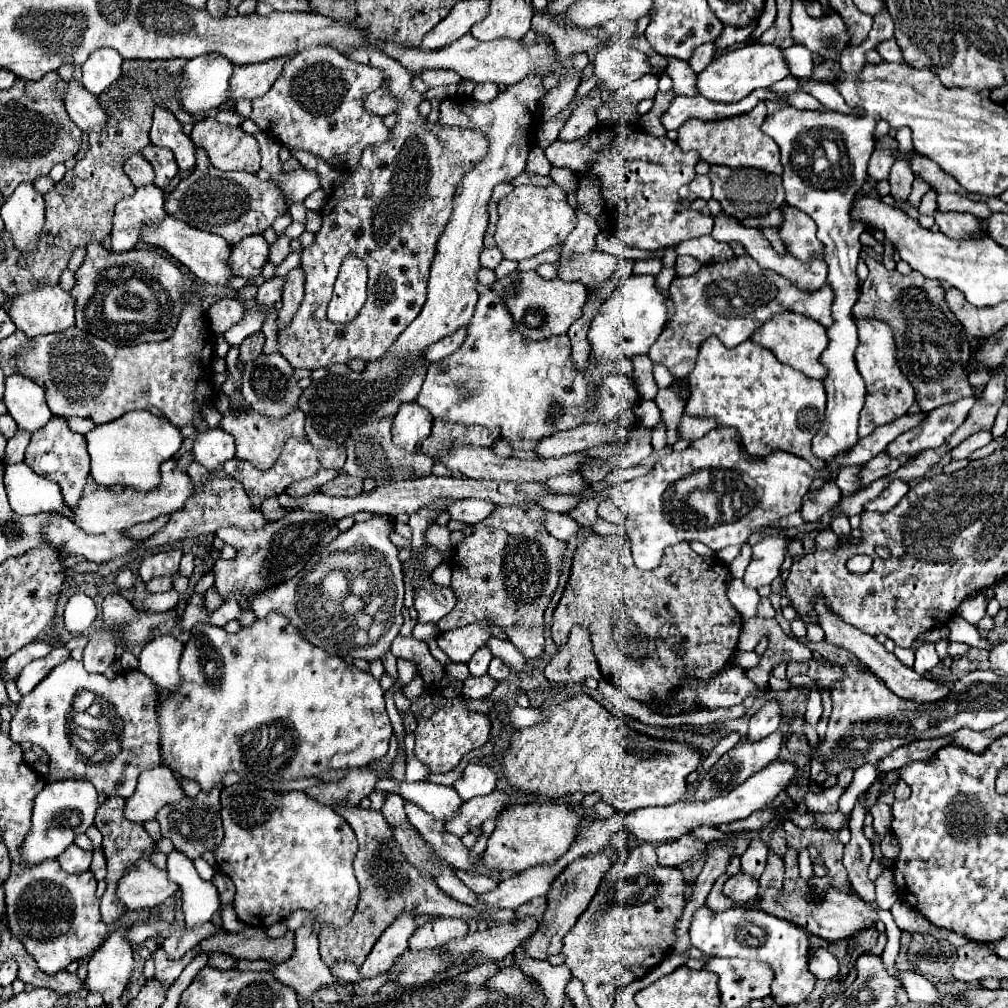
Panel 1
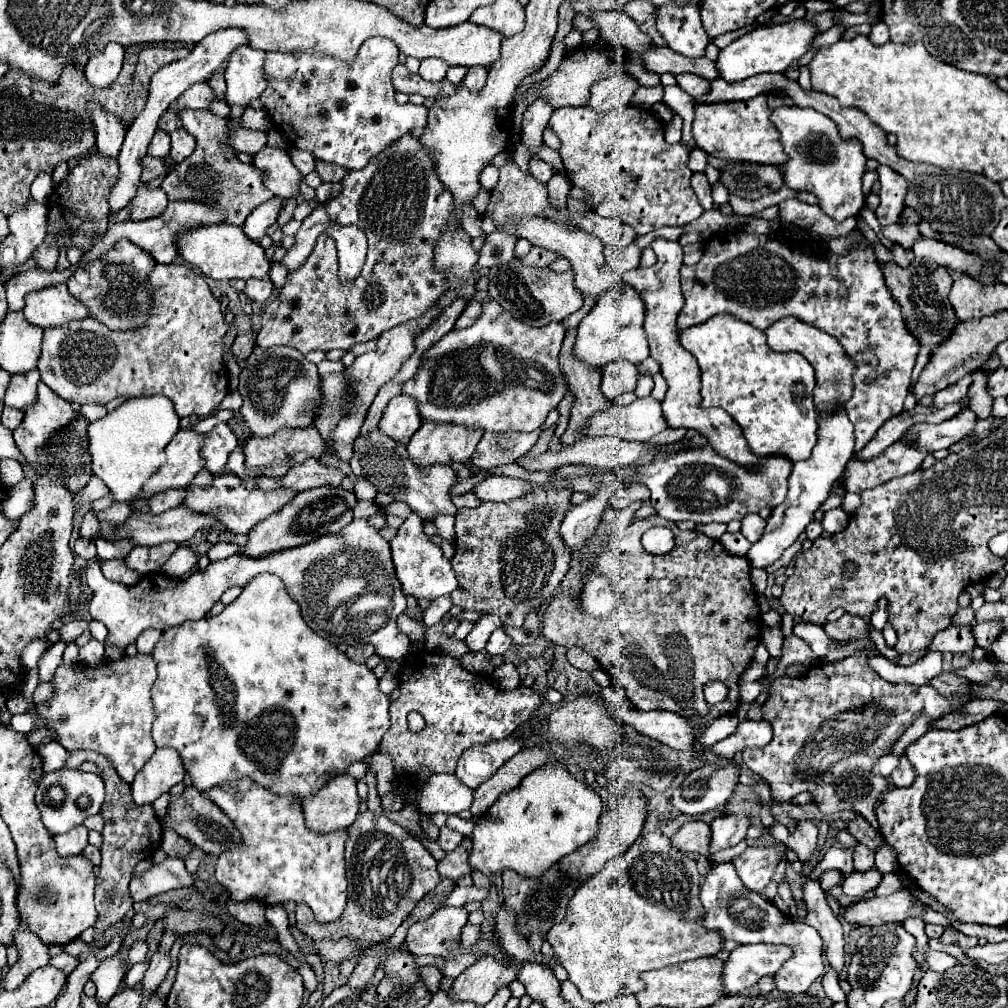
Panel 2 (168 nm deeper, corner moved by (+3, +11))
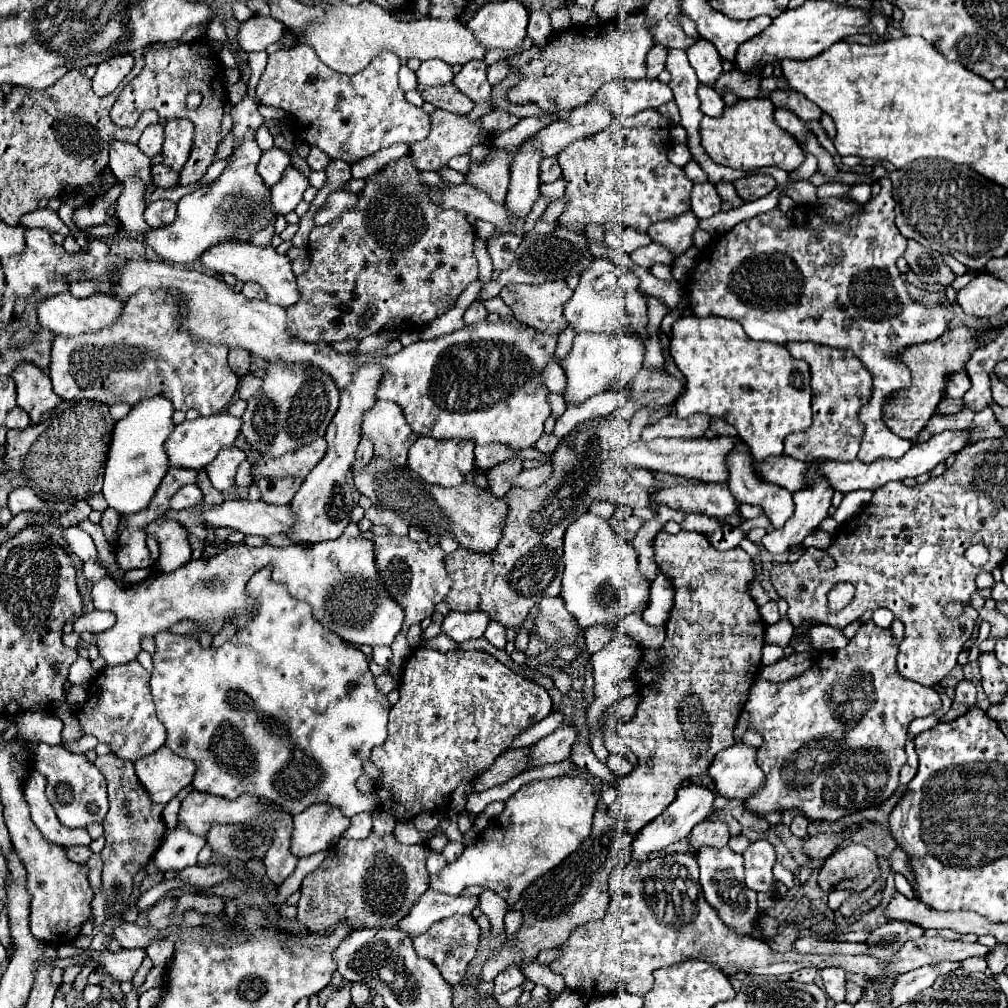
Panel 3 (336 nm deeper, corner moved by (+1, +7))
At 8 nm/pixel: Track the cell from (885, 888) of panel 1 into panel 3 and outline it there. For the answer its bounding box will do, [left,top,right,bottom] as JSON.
[961,958,988,972]

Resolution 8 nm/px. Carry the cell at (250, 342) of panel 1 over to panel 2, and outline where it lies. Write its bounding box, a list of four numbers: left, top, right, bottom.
[232,334,256,360]

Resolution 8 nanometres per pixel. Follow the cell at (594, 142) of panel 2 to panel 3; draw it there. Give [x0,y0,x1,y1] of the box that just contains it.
[558,108,694,232]

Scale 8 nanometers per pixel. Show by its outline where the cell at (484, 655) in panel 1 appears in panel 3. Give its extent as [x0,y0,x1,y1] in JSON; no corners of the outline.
[442,612,490,642]

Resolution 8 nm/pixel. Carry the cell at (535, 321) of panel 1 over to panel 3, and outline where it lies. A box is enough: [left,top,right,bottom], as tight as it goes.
[500,280,572,336]

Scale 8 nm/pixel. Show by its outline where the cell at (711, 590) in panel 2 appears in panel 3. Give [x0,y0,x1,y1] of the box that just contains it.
[610,530,764,836]

